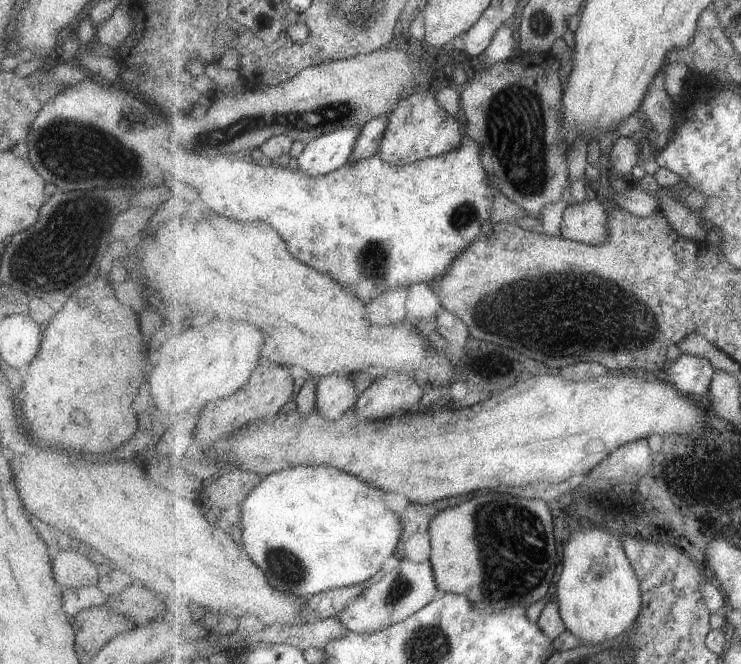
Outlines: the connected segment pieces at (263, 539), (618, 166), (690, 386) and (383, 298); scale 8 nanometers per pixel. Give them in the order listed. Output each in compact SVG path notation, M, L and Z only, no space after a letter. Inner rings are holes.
M295 466L291 470L283 470L283 472L275 472L270 476L264 477L247 496L245 496L245 504L241 504L239 512L243 516L243 520L239 520L241 523L241 530L245 536L243 536L243 542L245 542L245 548L249 552L249 556L253 558L253 562L263 568L265 574L269 578L269 581L273 586L277 586L277 590L281 592L287 592L287 594L295 594L295 596L301 596L305 600L311 599L317 594L332 590L333 588L345 588L345 586L354 586L355 584L362 584L371 580L373 576L377 575L377 572L383 568L385 560L391 556L398 554L401 547L401 536L403 535L403 520L399 516L399 512L391 510L385 502L385 491L380 488L375 488L373 484L365 482L363 478L355 476L355 474L349 474L345 470L339 470L339 468L329 468L329 466Z
M621 137L616 141L610 155L611 176L624 181L635 166L639 166L641 150L647 147L647 141L636 141L633 138Z
M681 352L681 356L675 362L669 362L665 370L678 390L693 398L706 400L716 370L711 361L705 356Z
M395 286L381 292L375 300L365 305L366 320L373 324L386 325L406 320L405 298L409 296L407 286Z

